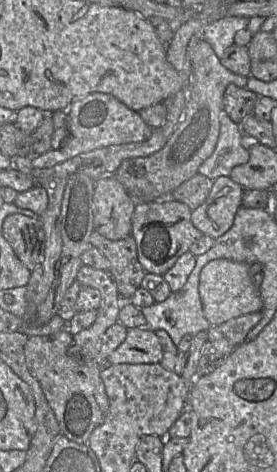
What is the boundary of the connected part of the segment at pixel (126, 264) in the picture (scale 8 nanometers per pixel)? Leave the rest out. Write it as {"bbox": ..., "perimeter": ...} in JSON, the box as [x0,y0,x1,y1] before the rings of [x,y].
{"bbox":[90,230,146,301],"perimeter":[[[96,230],[90,236],[91,245],[110,262],[110,274],[124,301],[130,301],[141,287],[146,271],[140,264],[136,242],[132,235],[121,240],[109,240]]]}

